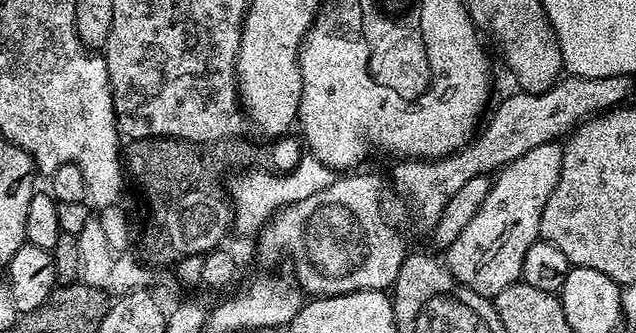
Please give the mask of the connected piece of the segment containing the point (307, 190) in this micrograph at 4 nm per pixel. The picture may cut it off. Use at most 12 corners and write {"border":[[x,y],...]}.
{"border":[[307,152],[289,173],[253,168],[229,184],[237,232],[260,231],[284,206],[335,182]]}

